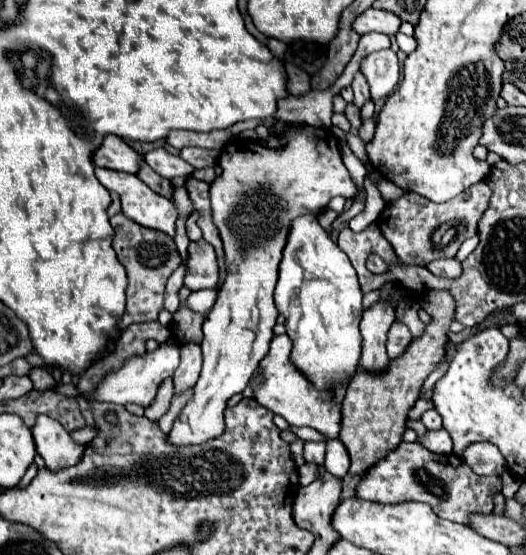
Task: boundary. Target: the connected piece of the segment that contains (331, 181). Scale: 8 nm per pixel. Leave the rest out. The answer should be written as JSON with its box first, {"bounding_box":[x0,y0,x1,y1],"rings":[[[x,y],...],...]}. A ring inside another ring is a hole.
{"bounding_box":[168,120,356,444],"rings":[[[276,120],[274,132],[282,140],[286,140],[282,148],[266,148],[258,140],[228,142],[218,160],[222,166],[222,174],[210,184],[212,220],[224,244],[228,276],[222,288],[218,290],[218,298],[212,312],[204,320],[202,372],[194,386],[194,396],[182,408],[174,422],[174,428],[168,434],[172,444],[202,444],[210,438],[220,436],[224,432],[226,400],[238,392],[244,392],[260,360],[268,354],[268,346],[274,336],[272,328],[278,318],[278,310],[274,306],[274,286],[278,280],[278,264],[282,258],[282,248],[286,246],[286,238],[290,234],[292,220],[304,214],[320,214],[328,206],[328,202],[338,194],[346,194],[346,198],[356,196],[356,186],[342,162],[338,140],[328,128],[316,128],[308,124],[286,124],[284,120]]]}

